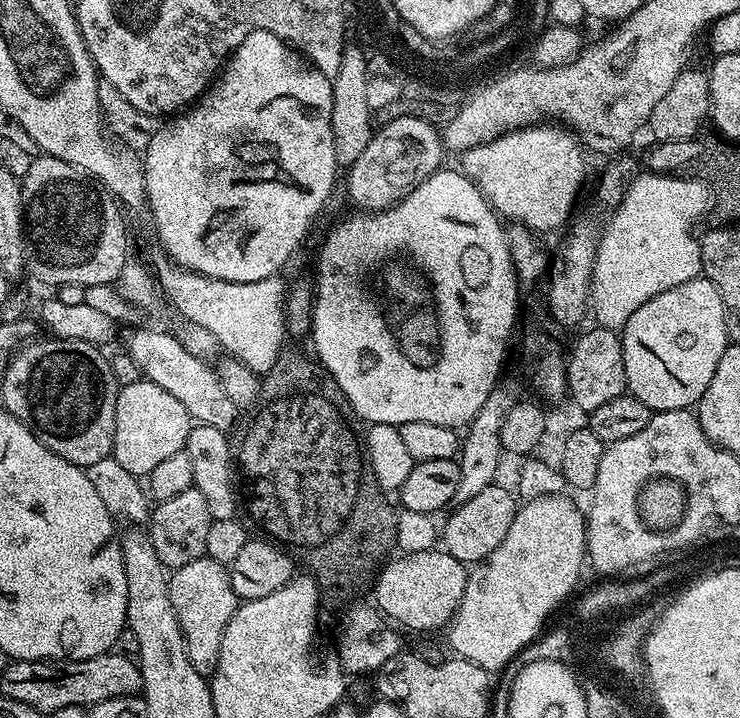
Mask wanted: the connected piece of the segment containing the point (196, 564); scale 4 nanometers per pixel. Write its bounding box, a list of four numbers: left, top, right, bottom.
[168,558,238,678]

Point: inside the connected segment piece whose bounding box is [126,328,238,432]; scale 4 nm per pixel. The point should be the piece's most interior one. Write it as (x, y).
(163, 359)

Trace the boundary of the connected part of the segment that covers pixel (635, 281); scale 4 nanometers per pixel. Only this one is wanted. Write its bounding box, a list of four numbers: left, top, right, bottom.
[590,171,710,329]

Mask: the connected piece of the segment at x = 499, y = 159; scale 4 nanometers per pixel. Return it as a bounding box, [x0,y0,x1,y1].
[459,122,585,234]

